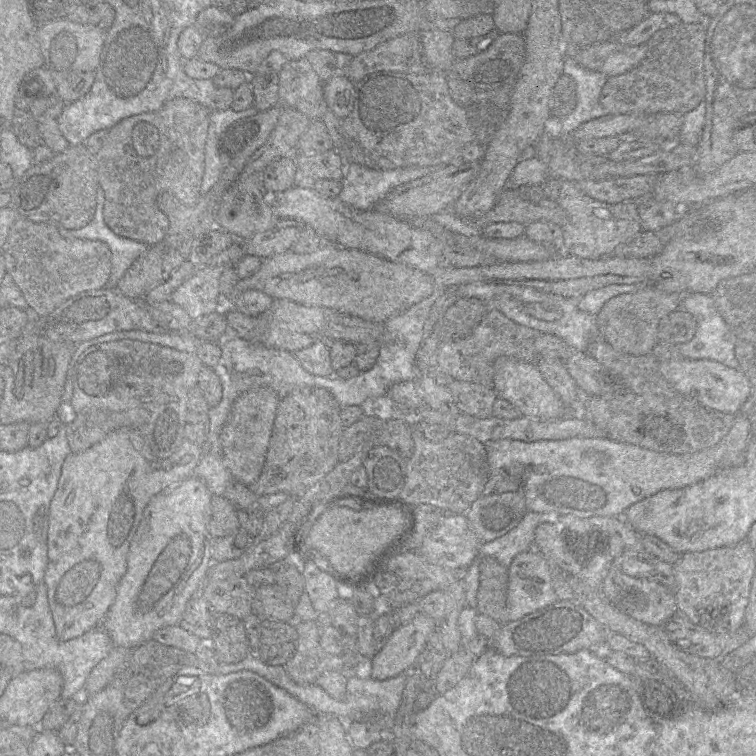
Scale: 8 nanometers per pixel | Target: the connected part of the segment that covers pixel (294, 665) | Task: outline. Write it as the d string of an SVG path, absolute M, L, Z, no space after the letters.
M295 621L298 632L296 654L285 666L290 678L299 685L316 684L317 678L326 671L337 671L346 677L355 675L355 668L360 662L357 653L332 655L320 645L320 626L313 621Z

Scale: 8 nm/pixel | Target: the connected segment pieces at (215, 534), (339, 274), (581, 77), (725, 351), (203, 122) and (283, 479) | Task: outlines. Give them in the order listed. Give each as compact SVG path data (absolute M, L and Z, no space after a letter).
M223 495L211 498L212 514L208 523L208 531L212 538L225 537L241 528L238 510Z
M331 243L313 253L299 254L291 249L264 259L254 276L239 280L228 302L233 302L238 294L246 290L258 290L273 299L330 308L342 314L385 324L429 297L434 291L434 280L430 274L414 267Z
M568 56L564 61L563 73L574 80L577 101L572 112L562 119L562 136L559 138L575 144L576 142L569 137L577 127L584 122L607 115L606 110L599 103L599 98L609 77L582 67Z
M686 293L682 296L680 308L692 314L697 321L697 330L693 338L688 342L677 344L679 353L684 358L714 360L730 368L748 372L749 367L742 367L735 357L735 346L739 339L719 314L710 294Z
M180 97L168 101L156 111L126 118L109 130L102 149L96 154L96 159L99 185L104 190L106 198L104 205L104 221L115 234L124 238L143 242L149 246L159 244L165 239L170 227L170 222L168 216L158 207L156 203L157 196L163 191L169 191L185 206L194 206L197 204L202 196L201 187L205 173L205 147L210 126L210 116L211 111L207 107L192 99Z
M299 388L281 399L277 411L265 465L258 480L249 485L258 496L286 492L290 496L302 496L316 482L329 474L339 462L338 453L345 429L341 419L342 407L334 396L324 388Z

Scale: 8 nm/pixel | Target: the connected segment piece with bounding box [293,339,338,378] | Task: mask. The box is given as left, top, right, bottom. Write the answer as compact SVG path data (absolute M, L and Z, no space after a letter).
M321 340L302 350L293 352L303 368L311 374L336 378L338 377L330 354L330 340Z

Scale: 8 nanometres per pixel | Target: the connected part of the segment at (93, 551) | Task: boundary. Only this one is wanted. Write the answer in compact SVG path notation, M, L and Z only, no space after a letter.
M122 427L110 432L103 440L85 451L67 456L57 490L50 503L48 565L44 577L59 640L68 641L101 627L115 601L118 584L126 573L130 544L146 506L157 494L193 476L202 455L203 446L185 439L170 457L156 459L138 431Z

